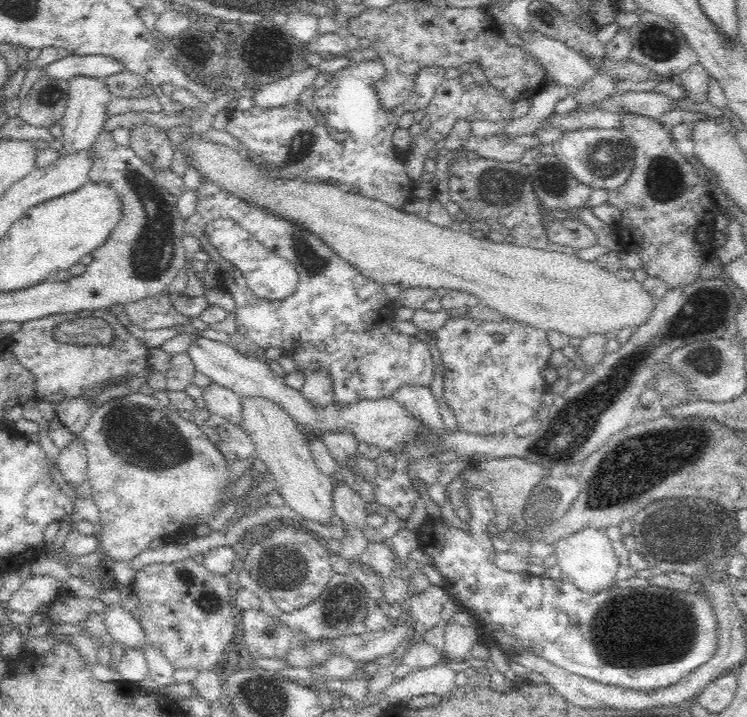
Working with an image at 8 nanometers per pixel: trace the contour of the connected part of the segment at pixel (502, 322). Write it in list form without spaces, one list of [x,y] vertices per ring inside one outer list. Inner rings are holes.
[[[459,312],[455,313],[454,318],[445,319],[442,328],[435,332],[435,340],[435,346],[440,351],[439,357],[441,360],[444,381],[444,401],[446,405],[452,409],[458,428],[478,436],[501,435],[508,429],[513,429],[514,426],[518,426],[519,424],[526,422],[529,418],[536,417],[538,411],[542,409],[544,396],[547,394],[549,389],[546,385],[546,381],[544,381],[544,377],[542,376],[542,369],[549,367],[549,358],[554,350],[548,341],[548,334],[546,332],[507,317],[504,318],[501,316],[501,318],[496,321],[484,321],[471,318],[466,312]],[[495,335],[502,336],[502,340],[496,341]]]

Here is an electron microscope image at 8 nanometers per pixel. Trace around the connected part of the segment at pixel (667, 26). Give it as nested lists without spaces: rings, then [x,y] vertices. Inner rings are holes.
[[[645,11],[640,15],[639,22],[629,28],[629,36],[632,43],[629,59],[650,70],[656,78],[661,80],[680,76],[688,67],[699,63],[694,50],[678,27],[653,12]]]

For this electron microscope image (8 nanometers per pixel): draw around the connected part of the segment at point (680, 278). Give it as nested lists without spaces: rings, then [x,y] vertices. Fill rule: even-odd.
[[[622,110],[618,115],[618,126],[626,136],[628,144],[635,150],[633,169],[628,182],[619,189],[607,192],[607,202],[621,212],[621,218],[616,224],[620,251],[638,254],[648,275],[664,280],[668,289],[691,284],[700,277],[699,254],[702,248],[710,248],[712,244],[708,236],[697,235],[696,226],[702,224],[704,230],[712,234],[712,224],[715,216],[719,214],[720,206],[710,195],[705,182],[695,173],[689,157],[678,152],[670,128],[666,128],[659,119],[648,118],[629,110]]]

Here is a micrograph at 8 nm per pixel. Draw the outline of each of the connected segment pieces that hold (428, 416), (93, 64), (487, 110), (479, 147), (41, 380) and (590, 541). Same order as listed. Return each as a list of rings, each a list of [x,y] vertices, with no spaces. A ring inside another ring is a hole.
[[[404,386],[398,388],[390,398],[398,402],[409,415],[420,419],[425,426],[433,428],[434,432],[439,432],[441,435],[445,428],[444,421],[430,387]]]
[[[68,55],[67,57],[48,64],[46,74],[52,78],[60,80],[70,80],[74,76],[95,76],[96,78],[105,79],[108,76],[124,72],[126,65],[124,62],[116,60],[111,56],[92,55],[76,56]]]
[[[460,77],[444,79],[440,86],[437,88],[434,98],[430,101],[430,104],[425,108],[425,112],[428,114],[430,120],[430,126],[426,130],[422,130],[419,134],[414,136],[414,148],[410,152],[410,157],[406,158],[404,165],[407,175],[417,182],[424,174],[424,164],[429,159],[429,154],[432,151],[437,151],[435,144],[446,140],[448,134],[452,130],[454,124],[458,119],[466,120],[471,124],[481,120],[482,122],[501,122],[503,120],[509,120],[515,112],[516,101],[506,98],[493,84],[488,81],[483,84],[477,82],[465,87],[460,81]]]
[[[470,134],[463,148],[474,150],[484,159],[498,162],[520,162],[527,150],[543,146],[534,135],[519,136],[515,139],[506,139],[502,135],[493,135],[489,139],[478,139]]]
[[[99,309],[96,312],[80,311],[81,317],[96,316],[108,320],[114,333],[116,341],[110,346],[102,345],[61,345],[53,339],[53,329],[62,322],[75,318],[75,314],[56,314],[42,319],[22,324],[22,330],[12,337],[12,350],[20,364],[36,377],[37,400],[50,402],[56,406],[63,400],[84,397],[89,400],[91,406],[100,408],[104,404],[120,398],[126,398],[130,394],[140,394],[140,389],[149,384],[149,375],[152,372],[148,363],[151,347],[143,339],[135,338],[127,328],[123,326],[116,315],[110,309]],[[120,376],[129,376],[130,382],[123,382],[122,386],[114,386],[101,392],[99,385],[104,383],[116,383]]]
[[[586,527],[580,532],[572,533],[564,540],[555,543],[557,564],[561,568],[562,579],[572,581],[577,589],[590,595],[601,593],[616,587],[616,573],[625,563],[611,546],[606,530]]]

